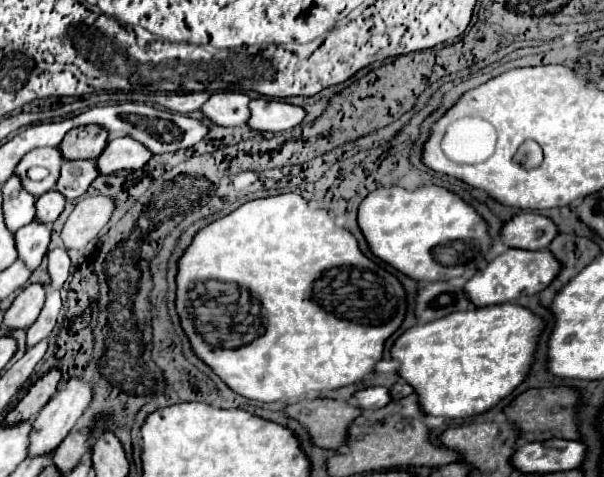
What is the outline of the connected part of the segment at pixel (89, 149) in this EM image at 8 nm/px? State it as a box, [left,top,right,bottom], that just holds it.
[59,125,109,159]

